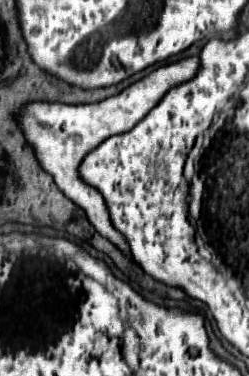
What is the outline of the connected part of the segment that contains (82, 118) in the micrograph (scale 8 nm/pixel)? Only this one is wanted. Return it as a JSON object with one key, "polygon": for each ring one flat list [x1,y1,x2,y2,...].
{"polygon":[[198,55,180,59,176,63,164,65,144,79,132,83,126,87,122,93,104,99,100,103,90,103,90,105,64,105,64,103,30,103,20,111,20,123,24,129,24,135,28,143,36,149,38,161,42,167,54,177,56,185,68,199,72,199,88,217,94,229,100,231,100,235,106,235,110,243,118,245,118,249,132,259,130,247,126,247,126,241,122,239,122,233,114,229,110,223,110,215,106,211,106,201,102,199,100,191,94,191,88,183,82,183,82,177,78,175,78,163,82,163,82,157,90,153,102,139,108,139,110,135,126,133,134,125,138,125,152,109,156,103,160,103,160,97,166,95,170,87,176,87,178,83,184,83,186,79,192,79,198,73]]}

